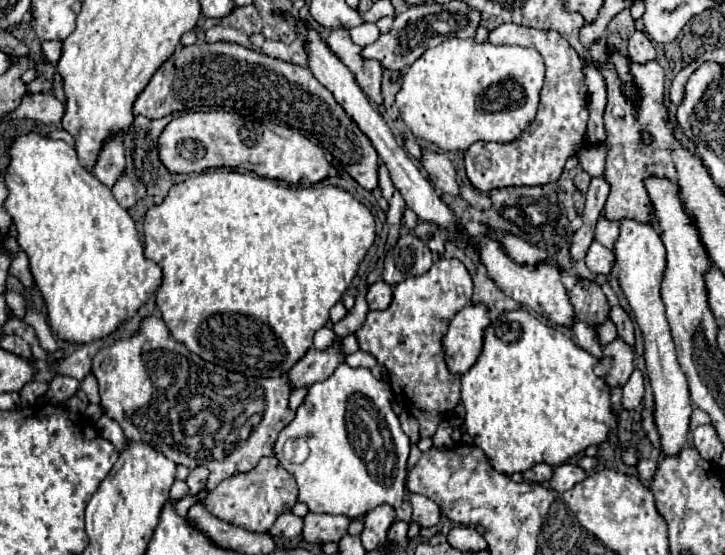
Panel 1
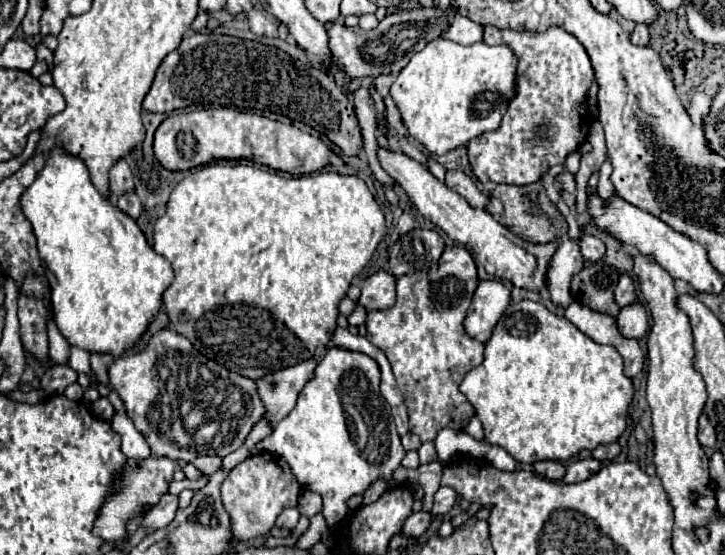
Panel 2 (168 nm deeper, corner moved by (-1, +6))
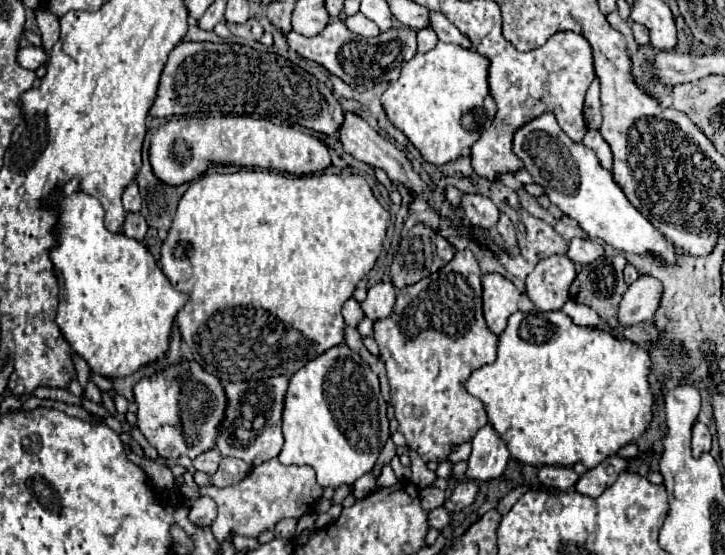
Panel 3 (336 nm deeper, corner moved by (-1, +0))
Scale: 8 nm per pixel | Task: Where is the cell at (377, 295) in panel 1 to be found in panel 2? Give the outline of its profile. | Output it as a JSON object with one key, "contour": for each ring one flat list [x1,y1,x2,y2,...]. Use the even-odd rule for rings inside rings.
{"contour":[[379,270,377,274,369,276,361,288,359,304,367,310,387,310,395,304,395,276]]}

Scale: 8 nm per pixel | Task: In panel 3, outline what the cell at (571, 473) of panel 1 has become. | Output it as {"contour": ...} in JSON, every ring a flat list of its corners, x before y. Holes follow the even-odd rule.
{"contour":[[609,456,605,458,605,462,597,464,595,468,587,470,575,484,575,490,579,494,585,494,585,496,599,496,607,486,611,486,619,472,627,468,627,460,625,458,619,458,619,456]]}

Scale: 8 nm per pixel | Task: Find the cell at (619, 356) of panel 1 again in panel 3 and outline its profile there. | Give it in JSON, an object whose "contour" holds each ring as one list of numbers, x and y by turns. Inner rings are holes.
{"contour":[[639,276,635,284,623,294,619,306,619,324,621,326,637,326,649,322,655,314,657,302,661,296,661,284,651,276]]}

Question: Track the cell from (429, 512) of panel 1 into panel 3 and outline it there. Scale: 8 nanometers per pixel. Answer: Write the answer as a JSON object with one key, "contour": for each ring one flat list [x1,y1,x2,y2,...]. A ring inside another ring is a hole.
{"contour":[[471,480,459,482,459,484,455,486,453,494,445,500,443,508,449,510,449,512,459,512,461,508,469,506,469,504,475,500,475,496,477,496,477,484,475,484,475,482,471,482]]}

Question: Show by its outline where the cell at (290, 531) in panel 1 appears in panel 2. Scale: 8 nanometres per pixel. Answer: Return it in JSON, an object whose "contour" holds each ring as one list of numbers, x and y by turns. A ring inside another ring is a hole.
{"contour":[[285,508,277,518,277,528,293,530,297,526,297,520,299,520,299,510,297,508]]}

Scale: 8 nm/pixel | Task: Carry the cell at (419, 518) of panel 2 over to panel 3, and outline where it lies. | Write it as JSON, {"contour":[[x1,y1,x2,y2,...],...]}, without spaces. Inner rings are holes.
{"contour":[[435,508,435,510,429,512,427,522,429,522,431,528,435,528,435,530,443,530,443,528,451,522,451,516,449,516,449,512,447,512,445,508]]}

